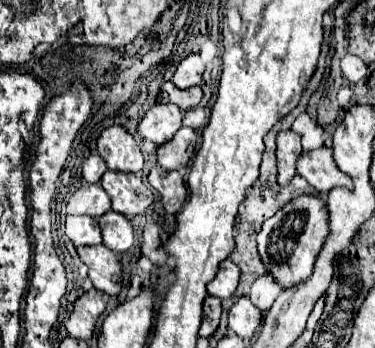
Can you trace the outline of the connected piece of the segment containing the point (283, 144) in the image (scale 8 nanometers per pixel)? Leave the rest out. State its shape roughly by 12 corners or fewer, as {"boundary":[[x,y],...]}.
{"boundary":[[278,132],[278,184],[288,186],[302,152],[300,136]]}

